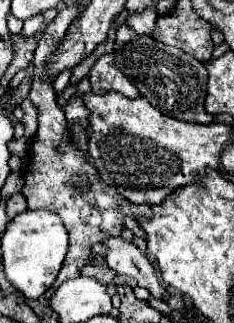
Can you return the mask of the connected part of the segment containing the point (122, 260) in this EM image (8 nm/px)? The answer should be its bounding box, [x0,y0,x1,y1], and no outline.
[104,236,168,300]

